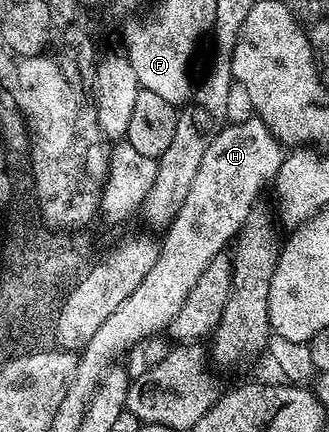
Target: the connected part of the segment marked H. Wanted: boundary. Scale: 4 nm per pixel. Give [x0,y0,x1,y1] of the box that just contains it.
[60,118,284,416]

